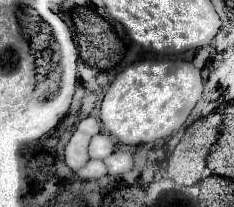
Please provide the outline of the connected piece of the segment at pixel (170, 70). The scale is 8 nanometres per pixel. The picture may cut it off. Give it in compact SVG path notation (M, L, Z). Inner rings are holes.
M142 58L126 66L114 82L108 86L100 106L100 122L104 130L120 144L148 144L162 138L170 138L176 132L202 98L200 70L186 60L168 58Z

